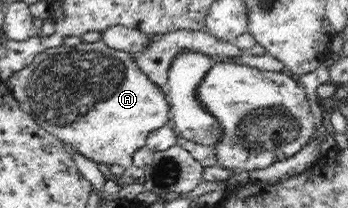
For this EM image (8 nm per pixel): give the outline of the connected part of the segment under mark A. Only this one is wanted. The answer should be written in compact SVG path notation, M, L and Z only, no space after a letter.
M101 40L93 43L80 42L72 47L61 45L59 47L46 49L43 53L38 53L34 57L34 60L30 62L28 66L25 66L25 69L19 71L19 100L17 101L20 103L21 109L25 110L25 113L28 113L45 131L61 140L71 152L79 152L79 155L95 162L97 165L103 164L109 167L112 165L121 165L121 167L125 168L131 167L133 153L135 153L137 149L141 149L145 146L148 133L164 125L169 125L169 119L171 118L169 102L167 102L163 90L157 85L154 85L154 83L137 68L137 64L131 60L130 53L106 46Z

